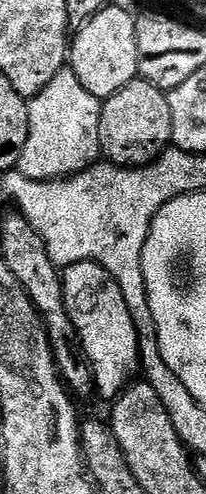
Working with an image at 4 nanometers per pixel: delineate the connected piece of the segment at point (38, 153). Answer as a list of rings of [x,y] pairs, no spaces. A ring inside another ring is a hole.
[[[66,67],[46,83],[46,87],[37,97],[28,101],[28,138],[26,147],[22,147],[22,155],[18,172],[26,175],[26,179],[34,181],[58,181],[66,177],[75,177],[91,165],[101,160],[100,151],[100,106],[101,98],[90,95],[82,83],[78,83],[78,75],[74,75],[71,67]]]

